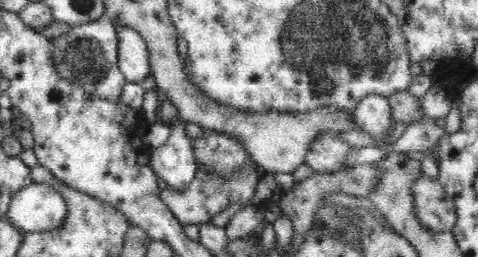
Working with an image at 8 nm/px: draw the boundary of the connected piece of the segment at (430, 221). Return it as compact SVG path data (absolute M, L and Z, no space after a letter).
M422 172L412 187L412 196L416 218L422 226L433 232L451 231L456 223L456 206L438 179L428 178Z

